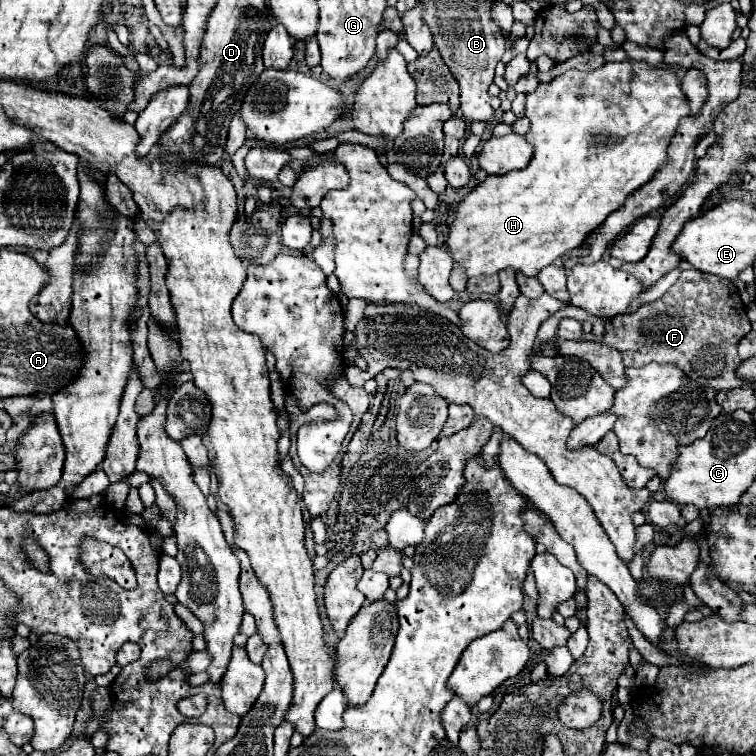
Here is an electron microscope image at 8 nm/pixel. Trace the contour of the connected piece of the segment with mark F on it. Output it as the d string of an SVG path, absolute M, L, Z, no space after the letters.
M697 269L683 271L677 283L657 301L641 305L633 315L617 315L605 323L603 341L611 347L623 351L625 367L641 367L645 363L677 363L693 381L699 385L711 385L719 391L741 387L745 381L737 377L737 367L741 359L737 355L737 343L751 331L751 323L745 315L745 305L733 281L721 279L717 275L707 275Z

